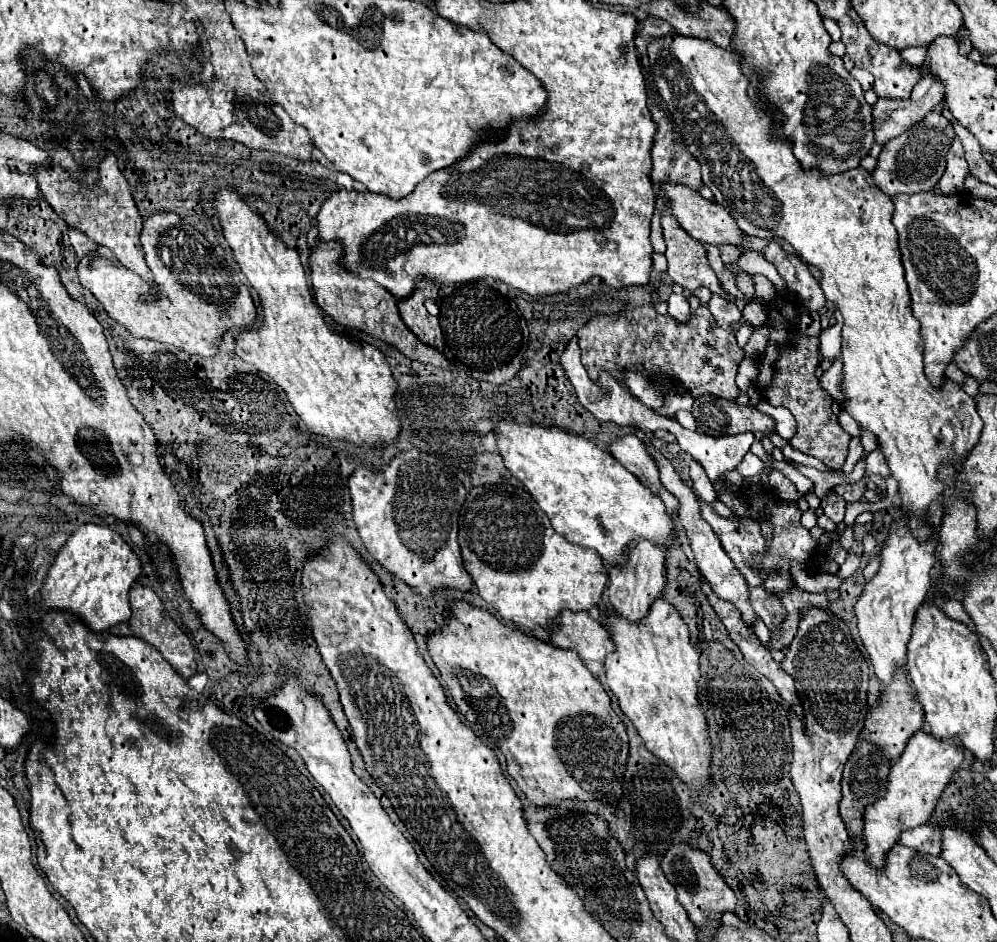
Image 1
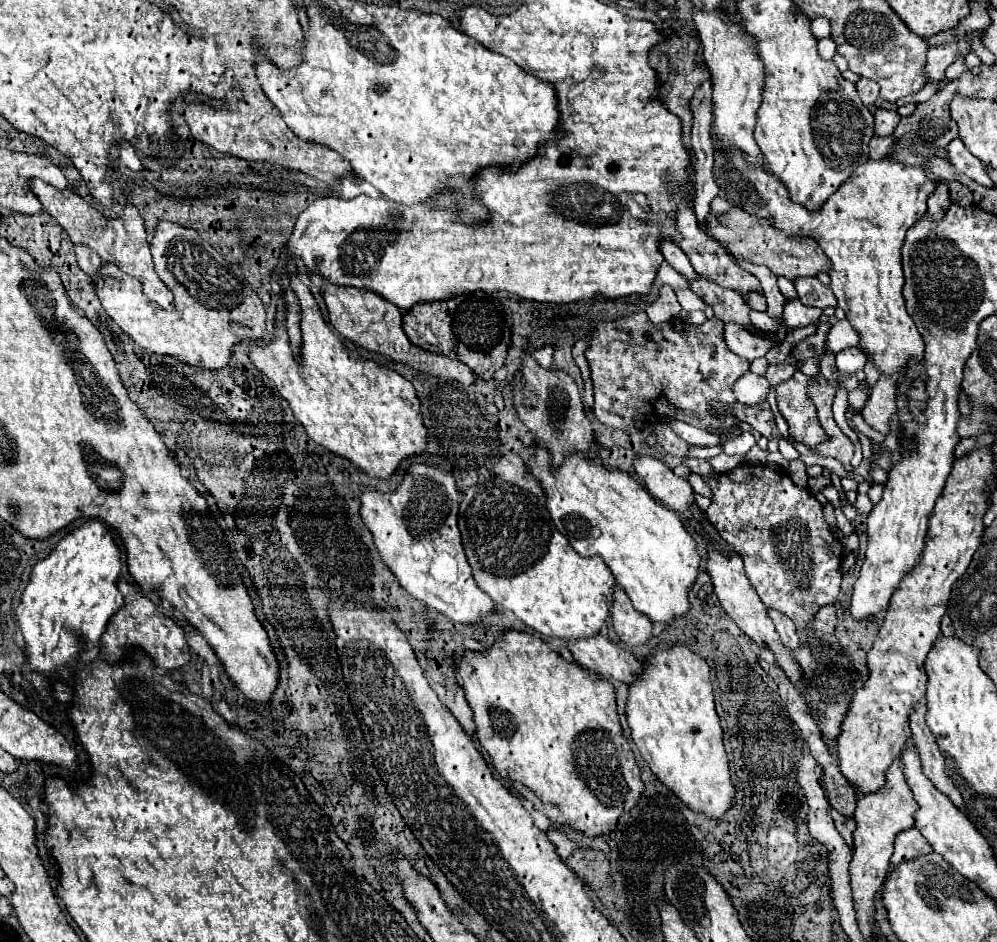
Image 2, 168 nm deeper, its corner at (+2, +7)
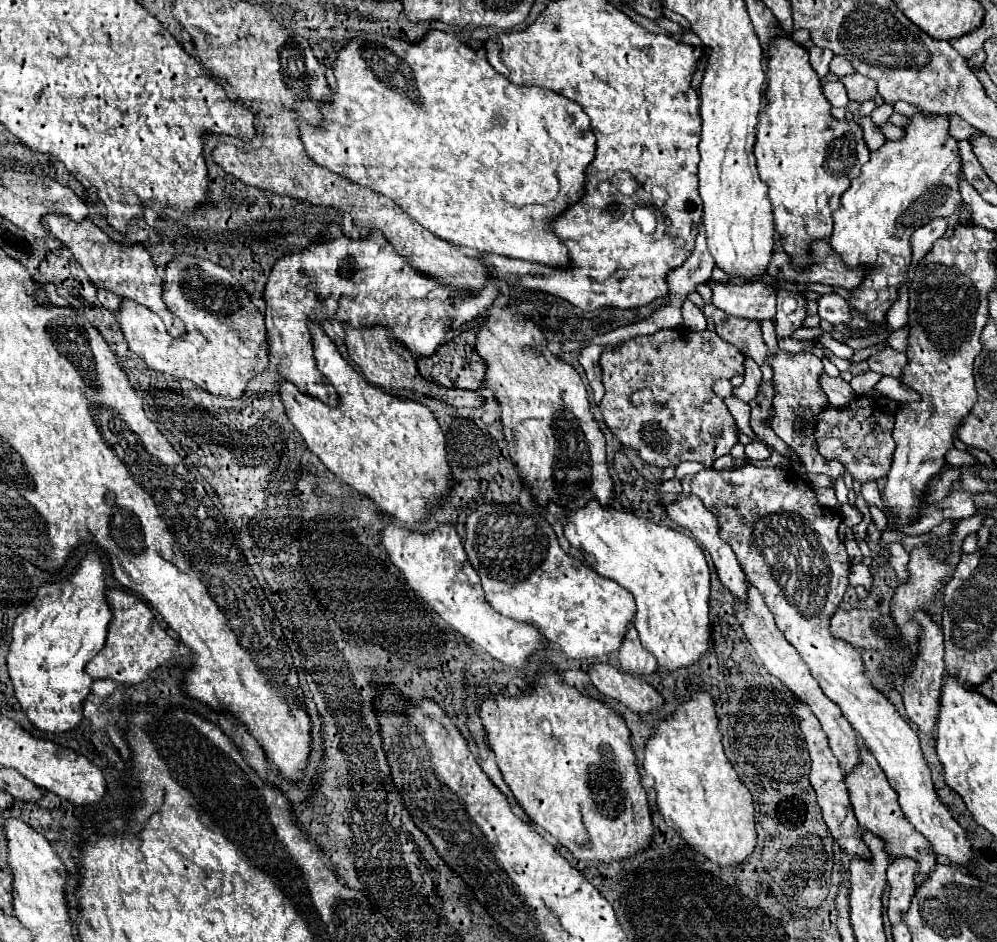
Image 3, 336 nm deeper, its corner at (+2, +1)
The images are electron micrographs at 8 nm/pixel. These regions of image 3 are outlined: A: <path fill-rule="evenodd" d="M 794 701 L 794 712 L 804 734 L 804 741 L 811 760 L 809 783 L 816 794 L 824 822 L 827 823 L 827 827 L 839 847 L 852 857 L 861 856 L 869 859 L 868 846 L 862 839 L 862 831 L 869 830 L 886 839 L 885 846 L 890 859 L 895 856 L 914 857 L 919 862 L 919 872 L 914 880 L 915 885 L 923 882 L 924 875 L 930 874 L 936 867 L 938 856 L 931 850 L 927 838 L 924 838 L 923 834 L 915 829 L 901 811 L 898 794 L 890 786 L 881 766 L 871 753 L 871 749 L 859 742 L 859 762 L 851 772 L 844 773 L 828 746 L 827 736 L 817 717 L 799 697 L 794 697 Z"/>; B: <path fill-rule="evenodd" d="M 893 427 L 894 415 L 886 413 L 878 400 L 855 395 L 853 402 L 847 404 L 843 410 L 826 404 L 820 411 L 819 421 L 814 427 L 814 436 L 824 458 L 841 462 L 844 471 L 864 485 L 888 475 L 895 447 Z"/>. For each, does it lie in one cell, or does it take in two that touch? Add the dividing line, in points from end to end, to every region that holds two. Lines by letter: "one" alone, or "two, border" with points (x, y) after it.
A: two, border (845, 773), (843, 780), (852, 812), (863, 829)
B: one

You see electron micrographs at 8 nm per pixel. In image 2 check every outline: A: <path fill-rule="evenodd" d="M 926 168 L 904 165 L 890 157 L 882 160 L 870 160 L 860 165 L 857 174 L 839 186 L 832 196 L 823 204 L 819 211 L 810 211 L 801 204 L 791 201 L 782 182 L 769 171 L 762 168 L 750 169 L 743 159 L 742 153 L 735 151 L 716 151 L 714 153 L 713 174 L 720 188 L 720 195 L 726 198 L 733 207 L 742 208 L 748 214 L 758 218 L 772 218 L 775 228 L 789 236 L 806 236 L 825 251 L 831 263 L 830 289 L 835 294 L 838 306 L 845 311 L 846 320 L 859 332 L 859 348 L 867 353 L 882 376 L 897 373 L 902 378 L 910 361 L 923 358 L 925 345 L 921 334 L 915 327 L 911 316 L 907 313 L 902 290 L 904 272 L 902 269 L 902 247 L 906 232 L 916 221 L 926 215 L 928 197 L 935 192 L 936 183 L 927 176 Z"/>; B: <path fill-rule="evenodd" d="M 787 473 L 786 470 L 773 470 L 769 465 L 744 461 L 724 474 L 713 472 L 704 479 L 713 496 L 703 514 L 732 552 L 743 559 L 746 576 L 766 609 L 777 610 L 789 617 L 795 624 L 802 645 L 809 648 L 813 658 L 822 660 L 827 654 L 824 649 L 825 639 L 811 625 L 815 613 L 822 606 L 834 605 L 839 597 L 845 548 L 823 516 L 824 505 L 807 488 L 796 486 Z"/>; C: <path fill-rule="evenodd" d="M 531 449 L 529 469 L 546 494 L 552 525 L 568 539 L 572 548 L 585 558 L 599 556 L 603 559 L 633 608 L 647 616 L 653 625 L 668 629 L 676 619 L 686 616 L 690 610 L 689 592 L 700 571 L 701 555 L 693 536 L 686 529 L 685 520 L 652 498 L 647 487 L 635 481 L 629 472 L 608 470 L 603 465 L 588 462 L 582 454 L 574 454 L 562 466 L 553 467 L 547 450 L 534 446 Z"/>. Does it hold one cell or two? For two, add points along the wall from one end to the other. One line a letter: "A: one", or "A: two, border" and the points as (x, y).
A: one
B: one
C: one

